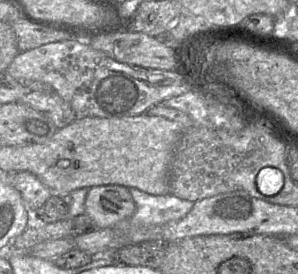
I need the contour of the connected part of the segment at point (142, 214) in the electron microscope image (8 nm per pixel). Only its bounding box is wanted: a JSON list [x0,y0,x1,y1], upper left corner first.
[127,188,193,227]

